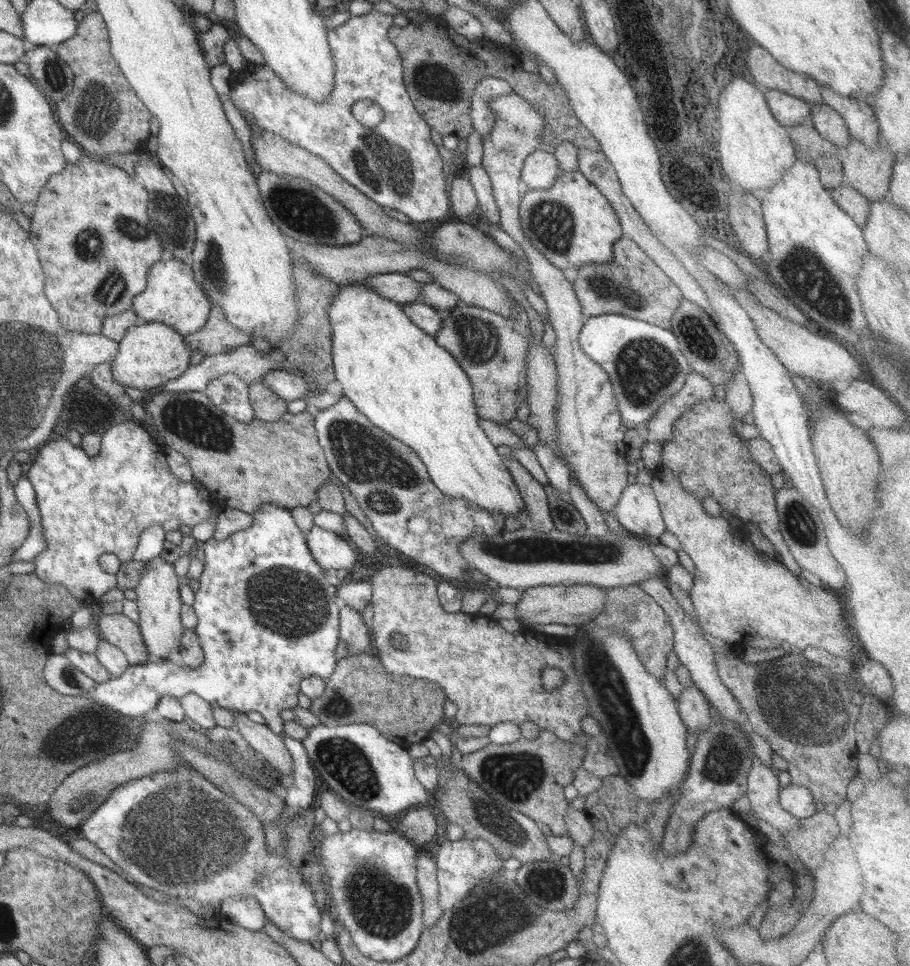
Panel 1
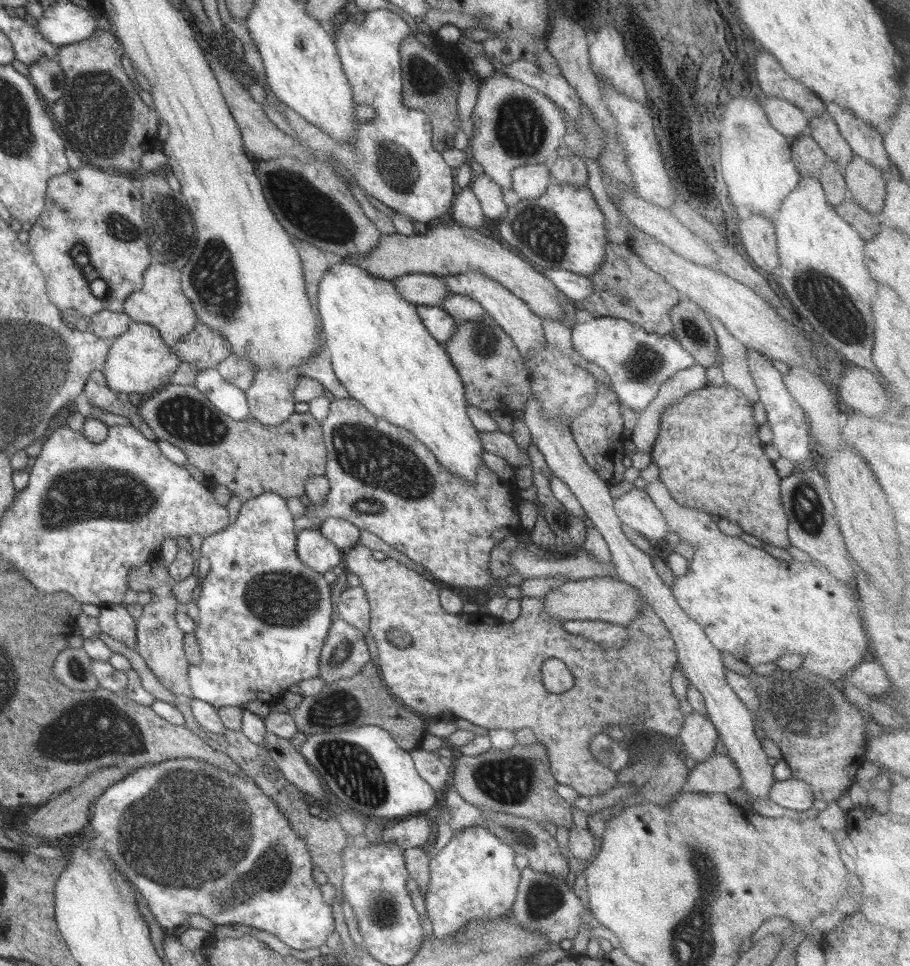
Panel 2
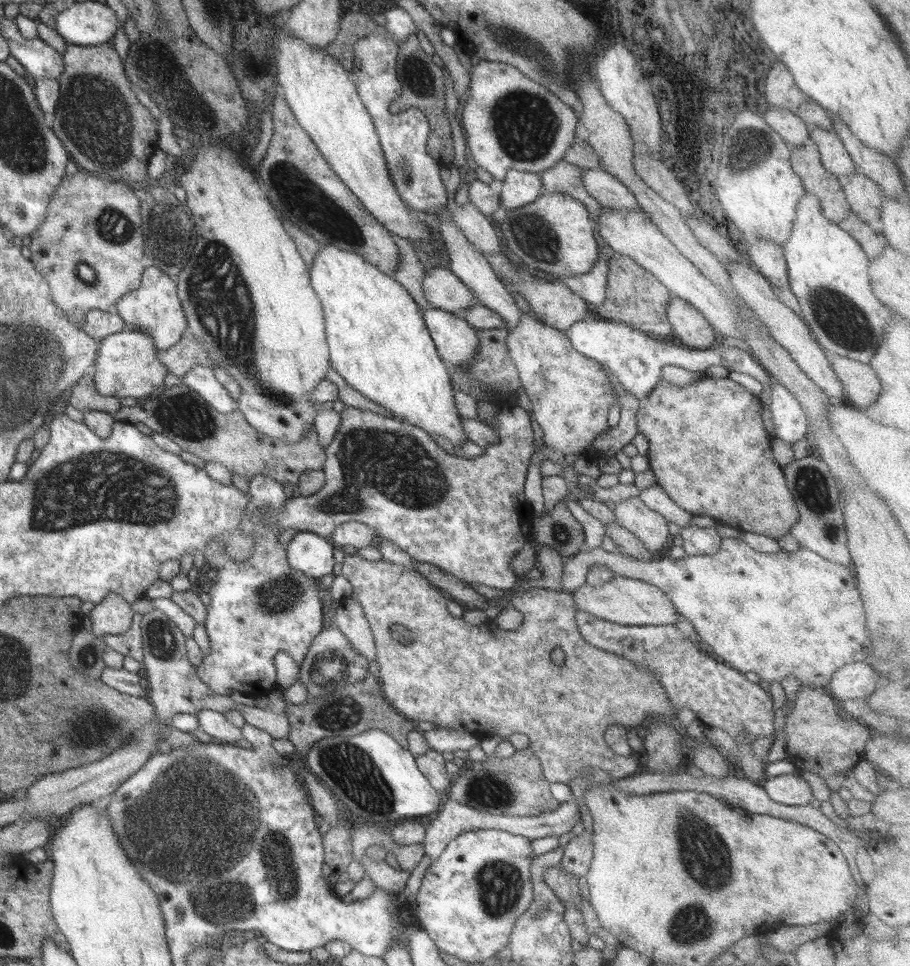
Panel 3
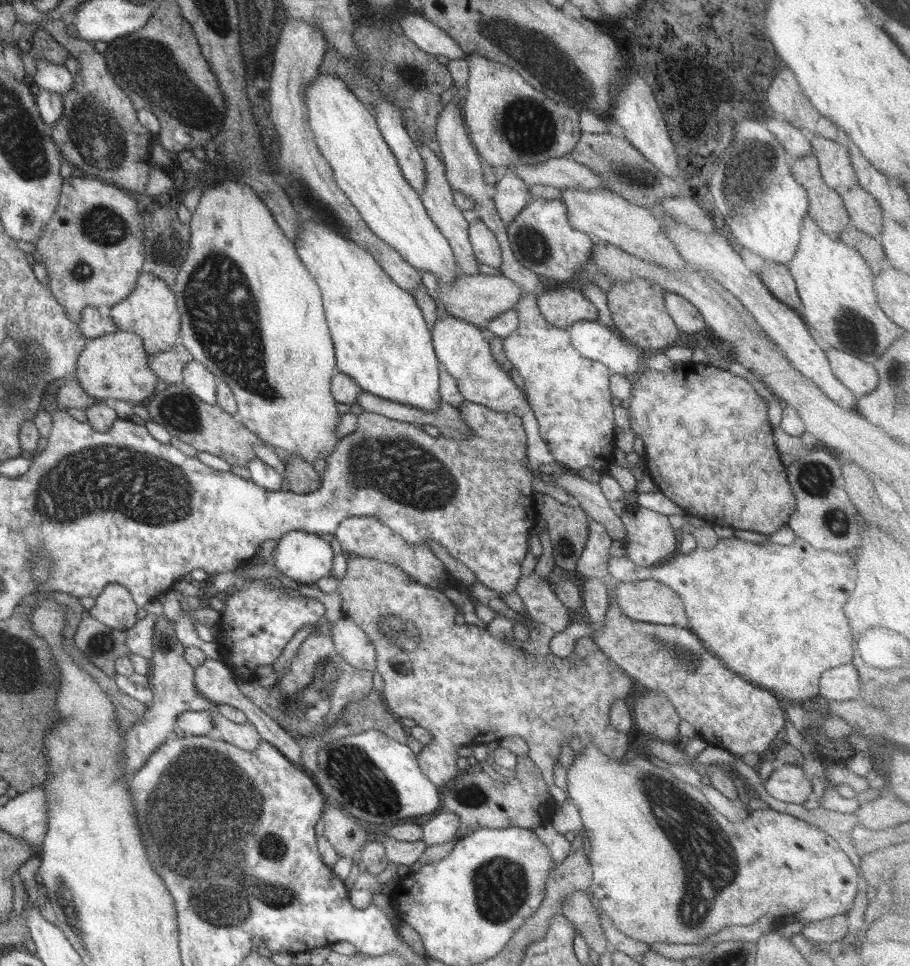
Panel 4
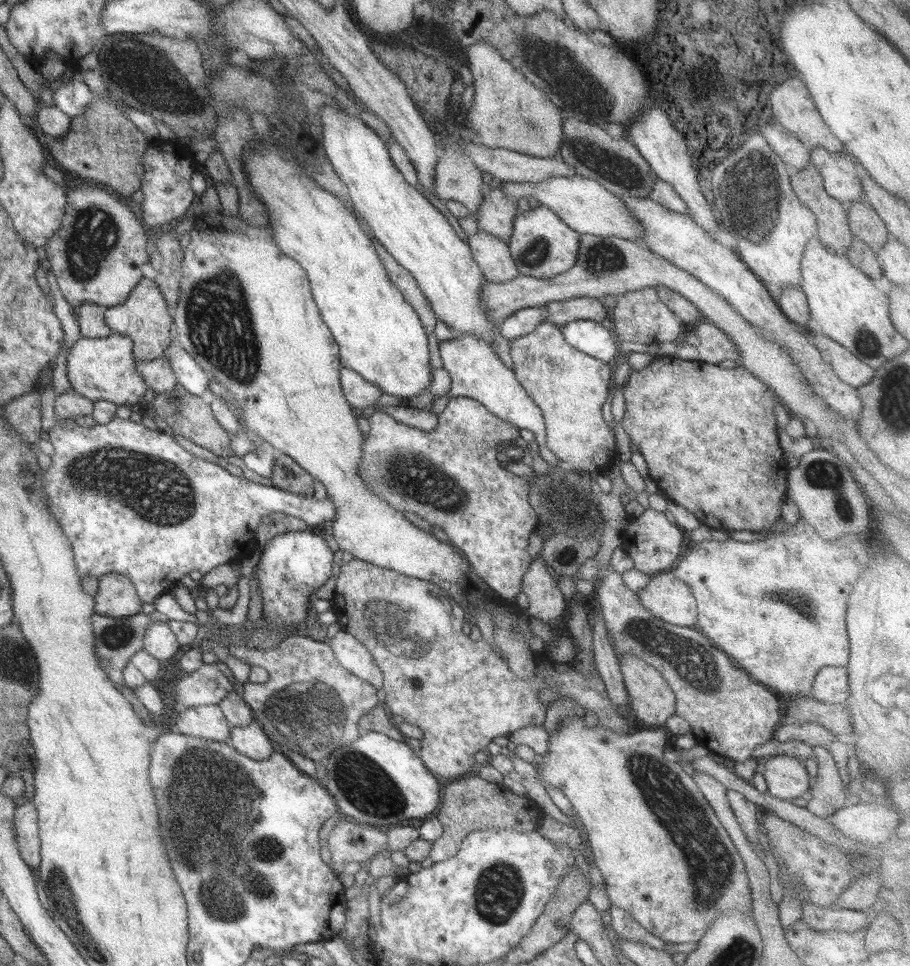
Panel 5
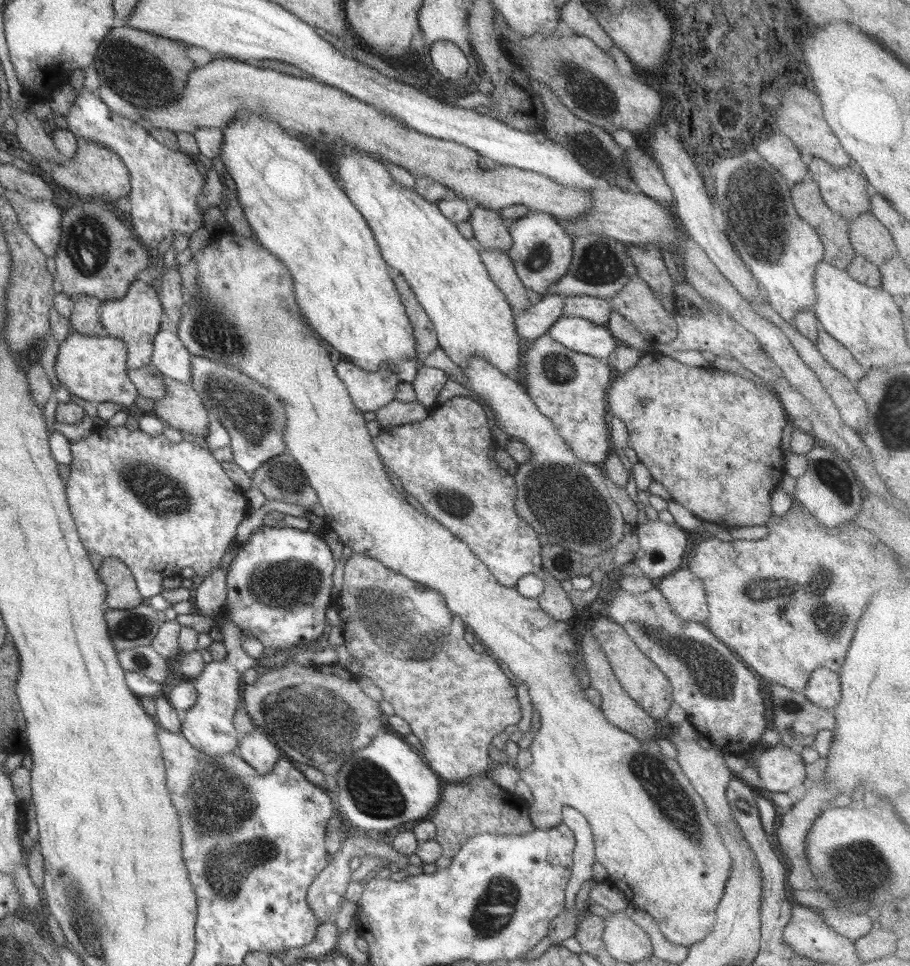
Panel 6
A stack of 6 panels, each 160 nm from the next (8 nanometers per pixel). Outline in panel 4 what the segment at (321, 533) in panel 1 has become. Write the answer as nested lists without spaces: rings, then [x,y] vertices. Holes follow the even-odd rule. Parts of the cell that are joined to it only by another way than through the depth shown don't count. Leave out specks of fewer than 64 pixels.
[[[290,531],[277,540],[269,562],[297,584],[313,584],[333,575],[333,558],[328,537]]]

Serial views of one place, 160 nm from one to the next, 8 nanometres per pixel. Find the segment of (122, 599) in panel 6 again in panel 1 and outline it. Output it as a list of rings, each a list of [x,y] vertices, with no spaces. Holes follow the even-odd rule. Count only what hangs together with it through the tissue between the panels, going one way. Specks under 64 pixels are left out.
[[[122,613],[102,615],[99,624],[103,638],[119,648],[127,656],[130,665],[149,660],[139,625],[130,618]]]

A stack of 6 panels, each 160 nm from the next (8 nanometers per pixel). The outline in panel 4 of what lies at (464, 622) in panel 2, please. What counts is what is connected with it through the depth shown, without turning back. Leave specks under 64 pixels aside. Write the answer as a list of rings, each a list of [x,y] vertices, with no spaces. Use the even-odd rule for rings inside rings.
[[[361,557],[357,558],[347,558],[348,570],[346,576],[339,581],[338,593],[342,597],[342,612],[345,613],[348,618],[350,618],[371,640],[371,643],[375,646],[375,651],[377,652],[377,671],[381,674],[384,680],[384,690],[382,696],[384,702],[386,703],[386,708],[389,713],[394,713],[398,717],[410,718],[414,720],[418,726],[425,728],[432,734],[432,740],[417,754],[417,761],[420,768],[424,771],[424,774],[436,785],[444,787],[460,774],[458,765],[456,765],[459,758],[458,747],[479,745],[490,741],[497,741],[505,736],[520,736],[523,738],[529,746],[528,755],[530,760],[538,767],[540,770],[542,778],[546,781],[549,786],[554,785],[554,764],[558,762],[560,756],[560,746],[564,744],[570,744],[572,736],[578,735],[580,742],[583,746],[588,743],[594,743],[599,746],[599,751],[602,751],[606,756],[623,759],[628,754],[628,733],[623,733],[617,731],[616,728],[612,726],[610,722],[609,712],[610,707],[616,700],[626,700],[628,696],[632,696],[634,688],[636,688],[635,679],[632,678],[626,671],[622,670],[614,661],[610,660],[606,653],[602,652],[594,640],[587,638],[581,638],[576,641],[574,652],[565,658],[560,658],[554,656],[551,653],[549,644],[550,639],[556,634],[560,634],[562,630],[566,630],[574,622],[572,613],[570,613],[570,608],[562,603],[558,599],[558,596],[550,588],[549,581],[540,577],[536,572],[531,574],[526,574],[522,576],[516,586],[516,591],[514,591],[523,601],[526,614],[529,620],[529,632],[530,637],[528,640],[498,640],[492,637],[488,631],[479,628],[475,625],[468,625],[465,623],[462,626],[458,626],[455,621],[456,614],[460,612],[458,607],[451,602],[448,597],[449,593],[440,591],[437,588],[430,587],[428,585],[422,585],[420,582],[413,580],[408,577],[401,569],[395,568],[393,565],[385,564],[379,561],[374,561],[371,559],[364,559]]]

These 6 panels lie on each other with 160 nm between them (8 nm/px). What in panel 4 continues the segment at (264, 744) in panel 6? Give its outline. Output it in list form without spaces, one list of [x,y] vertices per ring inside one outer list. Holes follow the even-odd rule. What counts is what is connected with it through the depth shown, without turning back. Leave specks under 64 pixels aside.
[[[218,715],[213,717],[213,723],[222,735],[222,740],[246,752],[254,752],[261,744],[262,738],[257,728],[248,720],[244,724],[236,724],[225,716]]]

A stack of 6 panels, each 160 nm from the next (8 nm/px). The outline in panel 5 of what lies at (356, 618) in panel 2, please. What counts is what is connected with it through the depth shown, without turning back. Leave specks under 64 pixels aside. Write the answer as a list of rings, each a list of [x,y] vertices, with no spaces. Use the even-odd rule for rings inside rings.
[[[341,630],[330,639],[329,645],[336,660],[360,680],[372,684],[377,690],[383,688],[383,672],[371,652],[346,630]]]

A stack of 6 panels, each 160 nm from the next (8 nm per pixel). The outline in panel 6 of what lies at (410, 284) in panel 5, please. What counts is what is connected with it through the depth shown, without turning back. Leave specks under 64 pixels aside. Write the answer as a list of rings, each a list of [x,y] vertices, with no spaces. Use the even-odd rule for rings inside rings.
[[[396,272],[396,274],[398,276],[394,278],[395,287],[400,293],[402,304],[405,306],[407,315],[413,326],[416,352],[422,357],[428,356],[439,346],[437,332],[434,330],[434,325],[429,316],[418,302],[416,295],[412,292],[410,285],[399,272]]]

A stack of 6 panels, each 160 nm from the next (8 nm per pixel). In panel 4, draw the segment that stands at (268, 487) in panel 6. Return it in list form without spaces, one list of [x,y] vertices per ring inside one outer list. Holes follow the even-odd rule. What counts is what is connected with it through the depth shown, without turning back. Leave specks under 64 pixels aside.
[[[292,456],[285,460],[284,488],[296,494],[311,493],[321,487],[320,474],[313,464],[304,462],[300,457]]]

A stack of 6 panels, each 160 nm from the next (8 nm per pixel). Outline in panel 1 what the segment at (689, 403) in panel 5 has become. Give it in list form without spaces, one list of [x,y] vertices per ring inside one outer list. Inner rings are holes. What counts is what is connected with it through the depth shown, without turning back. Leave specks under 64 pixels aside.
[[[703,400],[695,404],[692,408],[681,414],[681,417],[674,423],[674,436],[663,444],[661,454],[661,464],[669,468],[681,480],[686,492],[697,496],[701,502],[704,498],[716,500],[722,510],[731,512],[734,517],[741,519],[746,525],[746,529],[760,528],[760,532],[770,540],[774,549],[779,555],[779,561],[794,574],[801,576],[801,568],[794,560],[788,545],[783,539],[779,529],[779,512],[776,508],[775,490],[771,478],[767,472],[753,459],[747,442],[734,431],[732,424],[741,422],[726,400]]]

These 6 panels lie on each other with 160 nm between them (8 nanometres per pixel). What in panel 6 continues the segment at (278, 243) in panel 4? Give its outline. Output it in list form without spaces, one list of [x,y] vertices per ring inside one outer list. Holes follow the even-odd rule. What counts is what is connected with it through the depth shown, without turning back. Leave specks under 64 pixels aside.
[[[232,234],[225,236],[213,235],[206,245],[206,248],[196,253],[191,261],[194,261],[198,265],[198,272],[200,274],[199,292],[195,294],[195,298],[188,299],[190,310],[181,317],[178,323],[177,335],[179,339],[192,356],[202,356],[202,358],[218,362],[218,364],[241,368],[241,371],[245,375],[248,375],[250,378],[268,387],[271,391],[274,391],[275,395],[283,402],[287,416],[285,432],[283,432],[287,452],[292,454],[296,462],[300,464],[309,480],[310,486],[316,491],[320,506],[324,508],[325,524],[328,530],[334,530],[340,542],[350,548],[352,552],[370,556],[370,558],[378,560],[378,562],[388,569],[398,572],[398,574],[406,576],[406,578],[416,583],[426,585],[427,588],[440,593],[446,601],[448,611],[450,611],[452,615],[460,616],[466,629],[471,632],[473,631],[474,636],[484,646],[486,651],[496,659],[502,660],[502,662],[506,664],[506,668],[508,668],[510,672],[513,672],[519,680],[524,680],[526,691],[529,692],[528,697],[530,697],[530,703],[534,709],[538,710],[541,724],[529,747],[529,751],[533,756],[532,762],[524,769],[519,769],[520,779],[530,787],[534,797],[534,801],[529,805],[529,817],[535,829],[549,830],[550,828],[559,826],[562,822],[561,810],[565,806],[578,809],[578,812],[581,812],[586,817],[588,824],[590,824],[592,828],[595,839],[595,861],[600,862],[607,870],[607,880],[622,892],[630,901],[630,904],[634,904],[636,908],[648,912],[659,924],[662,934],[672,944],[690,947],[697,942],[702,942],[714,928],[716,909],[722,898],[725,882],[728,880],[730,874],[731,857],[730,853],[728,853],[728,848],[726,848],[722,842],[718,825],[708,816],[709,812],[705,802],[696,792],[689,778],[685,775],[685,772],[681,769],[678,762],[676,762],[676,759],[669,758],[660,753],[655,738],[649,738],[649,740],[644,741],[638,740],[637,737],[632,736],[629,732],[624,732],[621,728],[610,724],[610,721],[606,718],[602,709],[599,706],[594,706],[594,704],[588,700],[588,696],[586,696],[586,692],[584,688],[582,688],[582,684],[580,684],[579,676],[575,673],[575,664],[578,664],[581,668],[582,664],[580,665],[577,661],[578,644],[576,644],[574,638],[572,638],[572,634],[570,634],[570,630],[572,630],[570,624],[566,624],[565,621],[560,622],[560,620],[550,618],[546,612],[542,612],[542,607],[538,604],[538,600],[522,596],[516,587],[506,588],[506,586],[498,584],[496,578],[494,578],[488,568],[474,556],[474,552],[471,552],[466,543],[458,540],[458,538],[456,538],[450,530],[446,530],[442,524],[438,524],[438,520],[434,520],[434,518],[418,512],[412,504],[408,504],[406,500],[402,500],[402,496],[398,494],[398,490],[396,490],[394,484],[392,484],[392,480],[385,469],[384,463],[381,461],[378,451],[375,450],[373,437],[368,433],[368,429],[366,428],[364,412],[354,406],[346,385],[340,380],[339,376],[336,376],[335,365],[338,361],[336,352],[333,351],[332,354],[330,354],[327,349],[324,349],[324,347],[320,345],[318,338],[312,335],[310,327],[308,327],[300,317],[301,310],[299,310],[294,296],[293,278],[284,266],[283,261],[278,260],[277,256],[270,254],[254,236],[244,238],[243,236],[238,237]]]

